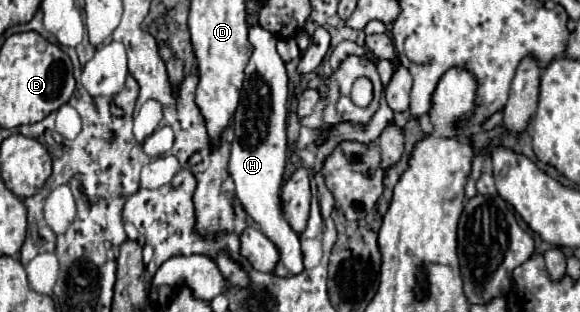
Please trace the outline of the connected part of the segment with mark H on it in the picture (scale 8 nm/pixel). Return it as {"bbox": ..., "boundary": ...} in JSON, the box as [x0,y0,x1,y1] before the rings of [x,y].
{"bbox":[229,22,305,278],"boundary":[[[259,22],[249,26],[249,42],[253,46],[251,60],[245,68],[245,82],[241,90],[241,100],[235,112],[233,124],[233,142],[231,142],[231,160],[229,174],[235,182],[235,194],[247,210],[255,226],[275,242],[281,252],[281,260],[275,268],[275,276],[289,278],[305,270],[303,252],[299,244],[299,234],[287,224],[279,210],[279,186],[283,182],[283,172],[287,164],[287,72],[285,62],[275,50],[277,38],[267,32]]]}

